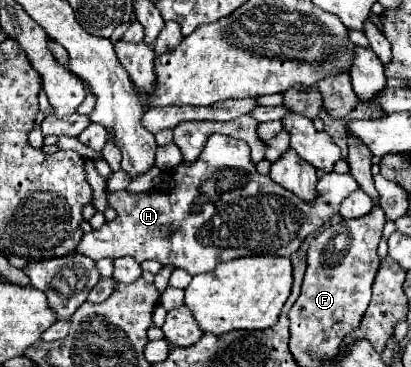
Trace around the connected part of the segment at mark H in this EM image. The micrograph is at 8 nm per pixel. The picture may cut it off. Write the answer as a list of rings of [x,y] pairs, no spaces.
[[[212,134],[198,156],[196,162],[182,162],[172,170],[174,188],[168,192],[150,190],[150,194],[140,192],[132,194],[128,190],[120,192],[108,192],[108,206],[118,212],[118,216],[112,222],[104,222],[100,230],[92,230],[84,234],[82,242],[78,244],[78,252],[92,258],[120,258],[120,256],[132,256],[138,264],[146,260],[158,260],[162,266],[174,266],[182,268],[186,272],[202,274],[216,268],[218,262],[242,258],[242,256],[256,256],[256,254],[268,254],[268,256],[292,256],[302,240],[322,228],[334,214],[338,214],[342,200],[358,190],[356,180],[350,174],[326,174],[318,180],[318,198],[314,202],[302,202],[296,194],[290,194],[290,190],[284,190],[278,186],[268,174],[260,174],[256,170],[256,164],[250,158],[250,146],[242,140],[224,136],[224,134]]]

